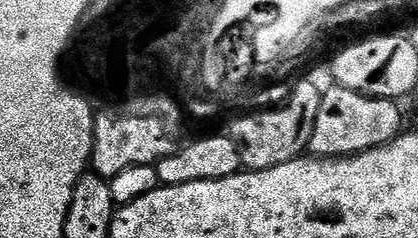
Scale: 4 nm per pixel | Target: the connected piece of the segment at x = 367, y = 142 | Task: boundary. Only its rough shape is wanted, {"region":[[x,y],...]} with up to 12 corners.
{"region":[[325,88],[314,156],[354,156],[402,131],[391,100]]}

